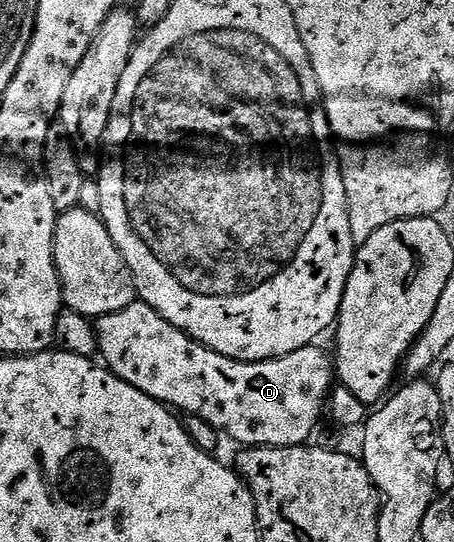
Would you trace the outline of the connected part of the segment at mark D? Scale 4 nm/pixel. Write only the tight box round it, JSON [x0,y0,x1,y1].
[95,300,335,448]

